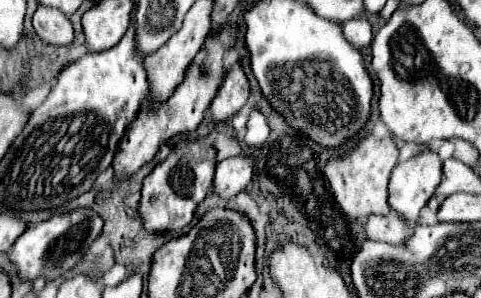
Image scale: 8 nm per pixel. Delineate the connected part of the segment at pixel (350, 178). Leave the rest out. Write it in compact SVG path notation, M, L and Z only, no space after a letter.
M364 136L344 156L326 162L324 176L330 182L334 200L348 218L364 220L368 218L368 214L386 216L388 212L392 212L388 206L388 180L392 168L396 166L396 160L398 160L398 148L394 146L392 138L378 140L374 136Z

